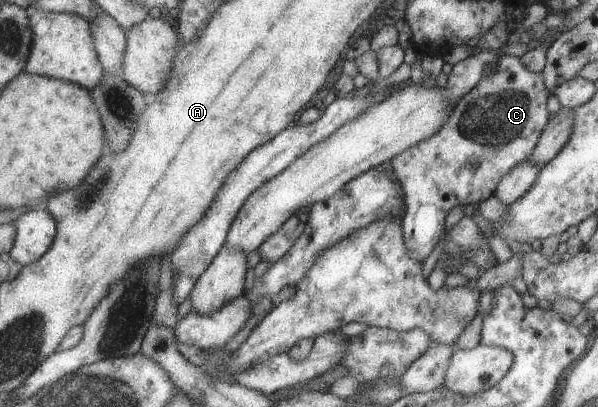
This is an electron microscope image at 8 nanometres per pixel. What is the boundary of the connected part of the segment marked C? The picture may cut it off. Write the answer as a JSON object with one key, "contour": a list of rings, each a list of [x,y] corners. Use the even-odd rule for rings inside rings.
{"contour":[[[501,54],[497,60],[493,62],[493,68],[494,72],[487,76],[483,76],[474,88],[471,88],[464,96],[459,98],[459,101],[457,101],[457,104],[455,104],[453,108],[453,112],[451,112],[449,118],[445,120],[445,124],[443,124],[433,136],[429,136],[426,140],[421,140],[420,142],[417,142],[417,144],[405,148],[403,152],[399,152],[397,156],[391,158],[391,167],[393,167],[396,180],[403,191],[403,202],[405,204],[405,213],[403,214],[403,218],[401,218],[403,244],[405,244],[405,250],[407,250],[409,258],[415,260],[415,262],[423,263],[425,258],[429,257],[433,248],[439,243],[439,239],[442,237],[440,221],[443,216],[445,216],[454,206],[462,207],[489,199],[495,191],[497,184],[499,184],[503,176],[507,175],[507,172],[511,172],[517,164],[523,164],[523,162],[527,162],[530,159],[531,152],[533,151],[533,148],[535,148],[535,144],[537,144],[541,132],[547,125],[549,114],[547,112],[546,103],[551,94],[549,93],[549,90],[545,88],[545,84],[543,84],[542,74],[529,72],[529,70],[521,64],[520,58],[508,56],[507,54]]]}

